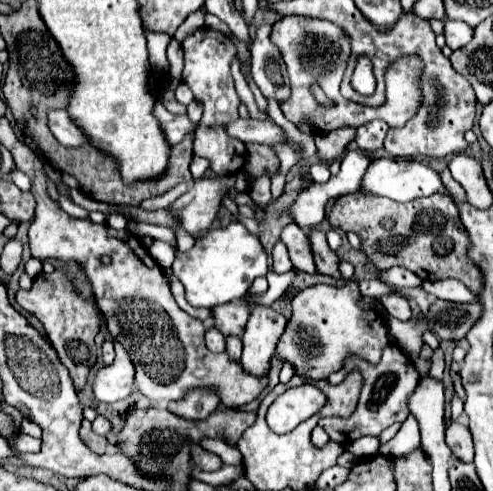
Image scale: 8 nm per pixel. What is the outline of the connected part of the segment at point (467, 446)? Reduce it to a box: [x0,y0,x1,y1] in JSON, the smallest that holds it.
[445,421,473,463]

